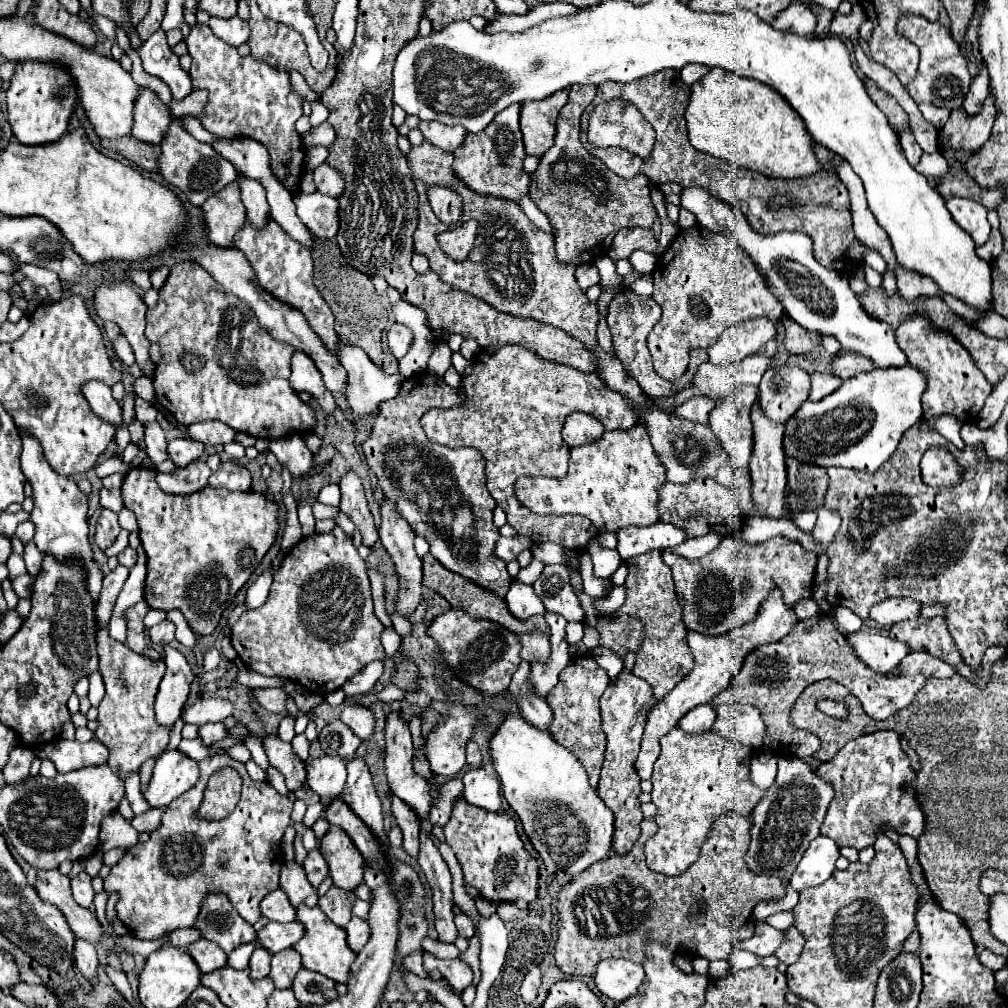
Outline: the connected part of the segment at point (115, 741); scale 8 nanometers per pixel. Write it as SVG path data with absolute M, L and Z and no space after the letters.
M98 629L96 643L100 655L100 673L106 685L106 695L98 705L96 739L102 741L110 751L108 767L118 771L118 777L126 777L128 773L138 771L142 761L148 757L158 757L158 753L162 753L168 745L170 729L160 727L154 721L154 697L166 665L164 661L146 659L126 645L114 641L108 635L108 629Z

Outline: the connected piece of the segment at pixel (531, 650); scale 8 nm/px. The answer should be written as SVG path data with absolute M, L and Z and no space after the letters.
M534 629L532 633L522 633L518 637L520 637L520 643L522 643L522 651L520 651L522 659L526 659L530 663L548 659L548 653L550 653L548 635L536 633L536 629Z

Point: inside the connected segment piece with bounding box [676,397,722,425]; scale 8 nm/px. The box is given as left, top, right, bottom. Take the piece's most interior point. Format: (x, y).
(697, 409)

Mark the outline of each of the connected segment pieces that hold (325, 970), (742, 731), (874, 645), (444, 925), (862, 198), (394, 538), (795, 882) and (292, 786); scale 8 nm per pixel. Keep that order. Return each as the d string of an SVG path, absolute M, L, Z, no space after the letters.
M298 905L296 907L296 921L304 925L304 937L296 945L292 945L292 949L296 949L300 953L304 969L326 975L328 979L332 979L336 983L346 983L350 965L356 957L356 953L350 951L350 947L346 945L346 931L332 925L332 921L328 921L328 917L318 907Z
M716 705L716 721L712 733L728 741L740 741L740 745L756 749L756 733L764 733L766 725L760 715L760 709L754 705Z
M856 631L846 635L846 641L852 645L856 657L876 673L890 673L910 653L906 643L892 641L888 635L878 633Z
M420 827L420 853L418 853L418 865L424 871L428 885L432 889L432 901L434 901L434 925L438 931L438 941L454 943L458 937L458 931L454 927L454 915L452 915L452 879L446 861L442 859L438 847L430 841L430 837Z
M842 161L840 165L840 179L842 183L850 189L850 211L852 211L852 229L854 235L860 243L876 249L888 263L888 267L892 267L892 261L896 259L892 253L892 245L888 241L888 235L884 233L884 229L880 229L880 225L876 223L876 219L872 217L868 205L866 205L866 195L864 195L864 187L860 177L852 171L852 167Z
M384 499L382 503L382 525L380 525L380 541L384 545L384 549L388 551L394 569L396 569L396 577L398 577L398 585L400 585L400 593L398 593L398 603L396 603L396 613L400 617L404 617L408 621L408 617L412 615L412 609L416 609L416 601L420 601L422 593L422 561L418 559L416 551L414 551L414 531L410 529L410 525L394 511L394 505L390 501Z
M818 835L814 841L810 841L810 847L806 849L802 861L798 863L798 867L790 879L790 885L796 891L802 891L802 889L824 883L826 879L832 877L832 873L836 869L834 863L838 857L840 857L840 853L838 853L838 847L834 845L834 841L824 835Z
M276 735L262 737L262 745L264 745L264 751L268 755L270 765L284 775L286 787L290 791L300 789L300 785L304 785L304 781L306 781L306 765L292 751L292 745L280 741Z

